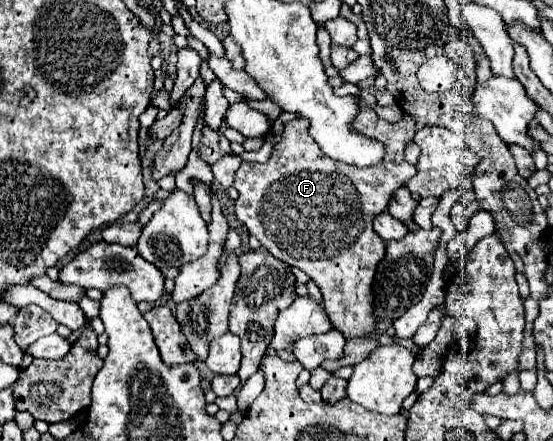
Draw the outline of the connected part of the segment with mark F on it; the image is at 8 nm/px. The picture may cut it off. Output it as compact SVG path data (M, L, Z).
M363 107L363 111L359 111L359 119L355 119L355 131L363 131L363 135L367 135L369 139L381 141L381 143L385 145L383 163L379 163L379 165L375 165L375 167L351 167L351 165L347 165L347 163L339 163L339 161L329 159L327 155L321 153L321 149L317 147L315 139L311 139L307 119L295 117L295 119L291 119L291 121L285 123L283 137L281 137L281 141L279 141L277 145L273 145L273 153L271 153L271 157L269 157L267 163L247 163L247 161L243 161L243 163L239 165L239 169L237 169L237 173L235 173L235 189L239 191L239 199L235 201L235 215L237 215L237 219L239 219L241 223L245 223L245 227L249 229L249 233L251 233L253 237L257 237L257 239L261 241L261 245L263 245L273 257L281 259L281 261L287 263L287 265L295 265L295 267L303 269L303 271L319 285L321 295L323 295L323 307L325 307L325 311L327 311L327 315L329 315L333 327L337 327L345 337L365 337L365 335L371 335L371 333L375 331L375 317L373 317L373 313L371 313L371 285L373 285L375 265L377 265L377 263L383 259L383 255L385 255L385 243L383 243L383 239L373 231L371 221L373 221L373 217L377 217L379 213L385 211L385 207L389 205L391 195L393 195L399 187L403 187L405 181L407 181L411 175L415 175L415 165L411 165L411 163L405 161L405 147L407 147L407 143L413 141L415 131L417 131L417 129L415 129L415 119L411 119L411 115L405 115L405 113L403 113L403 117L401 117L399 123L389 123L389 121L379 119L371 107Z

